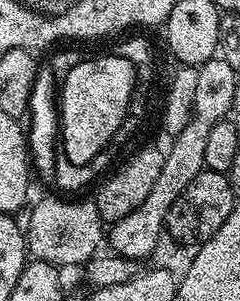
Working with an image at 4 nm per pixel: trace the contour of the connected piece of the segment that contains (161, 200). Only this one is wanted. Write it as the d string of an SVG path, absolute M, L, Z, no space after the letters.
M200 107L192 108L191 121L186 123L186 128L176 135L172 145L167 148L164 163L150 196L142 201L142 205L126 217L120 218L116 223L109 226L106 239L110 241L109 247L115 254L125 256L127 259L145 260L158 245L164 235L166 214L171 205L178 199L178 195L186 186L190 185L194 177L205 170L205 153L207 138L216 123L200 123Z

